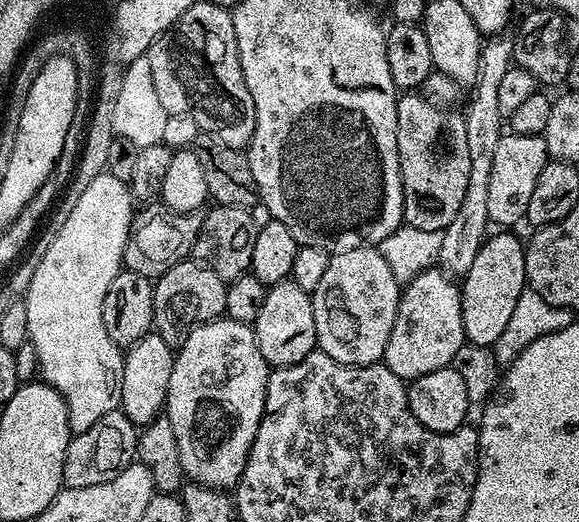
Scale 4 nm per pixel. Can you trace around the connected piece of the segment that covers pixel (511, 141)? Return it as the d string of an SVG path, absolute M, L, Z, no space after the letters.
M511 132L505 134L497 142L497 150L493 153L493 170L489 170L489 195L485 206L489 206L489 221L495 226L515 226L518 220L522 221L529 210L529 197L537 186L537 178L541 178L541 170L546 166L549 157L545 138L543 136L530 136Z

